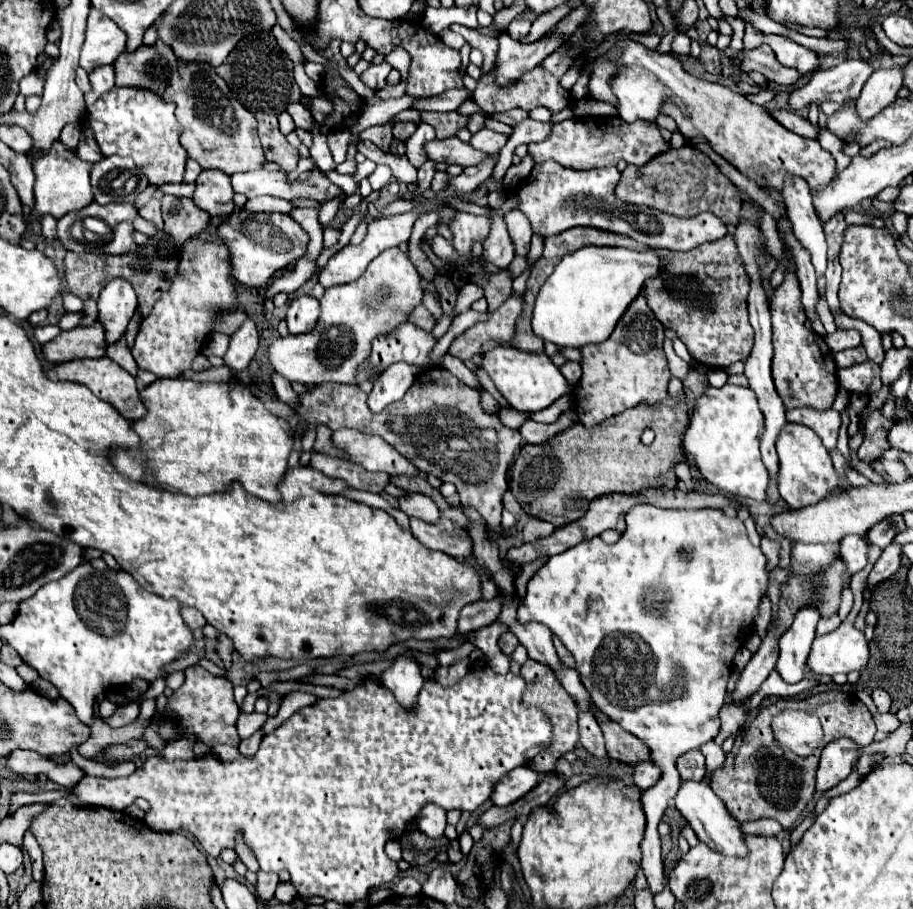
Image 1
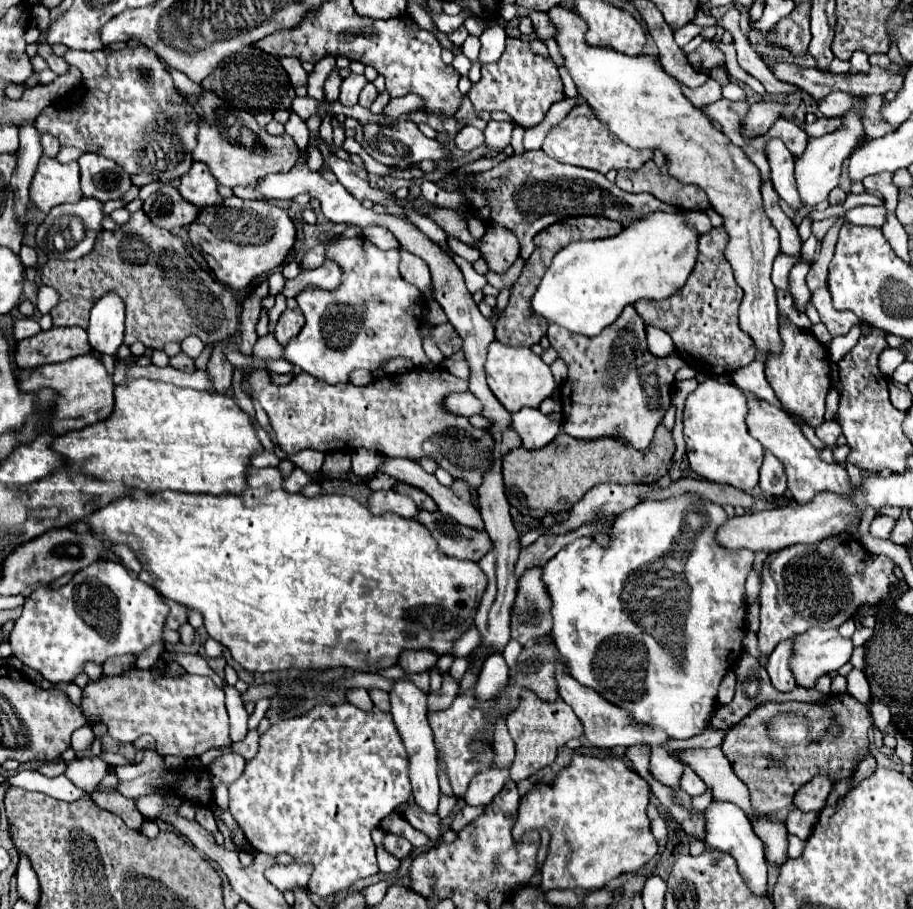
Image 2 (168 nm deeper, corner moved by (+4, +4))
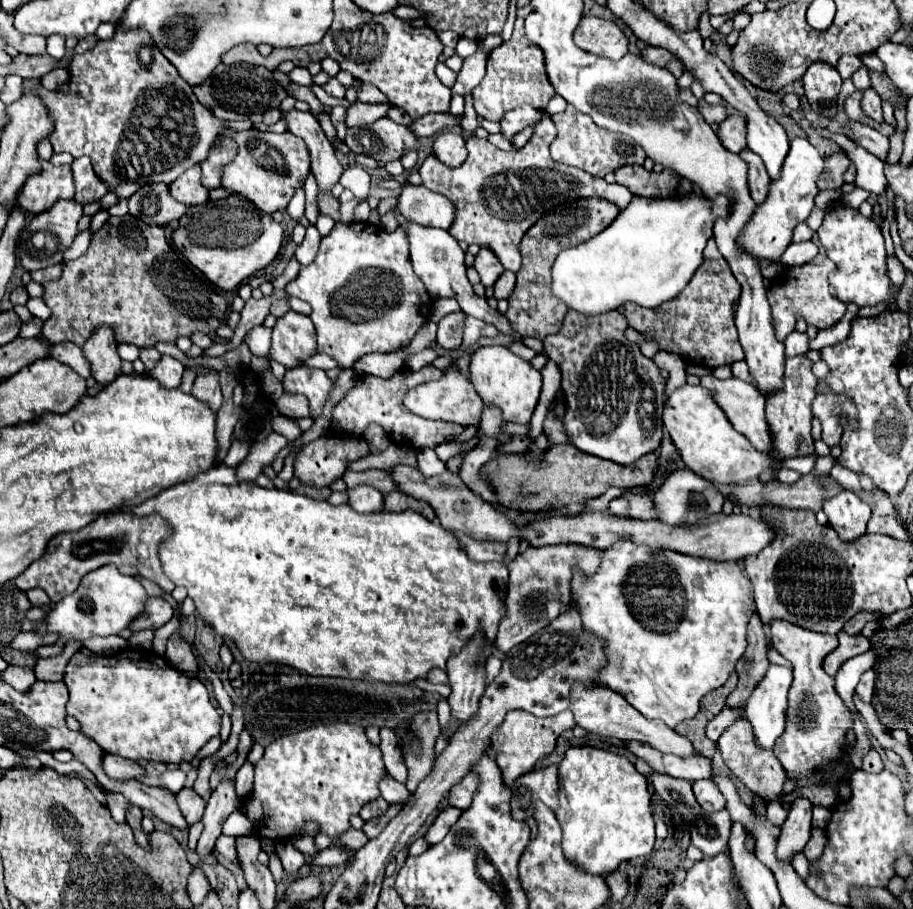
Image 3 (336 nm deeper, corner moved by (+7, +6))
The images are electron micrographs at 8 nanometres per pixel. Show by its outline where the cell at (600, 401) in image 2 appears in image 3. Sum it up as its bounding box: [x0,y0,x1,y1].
[544,311,666,465]

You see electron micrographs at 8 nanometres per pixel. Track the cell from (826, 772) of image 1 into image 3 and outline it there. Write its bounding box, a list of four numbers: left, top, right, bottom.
[776,797,812,863]

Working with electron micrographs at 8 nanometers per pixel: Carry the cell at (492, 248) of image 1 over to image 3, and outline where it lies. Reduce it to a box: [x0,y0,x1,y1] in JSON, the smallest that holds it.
[398,185,454,229]

